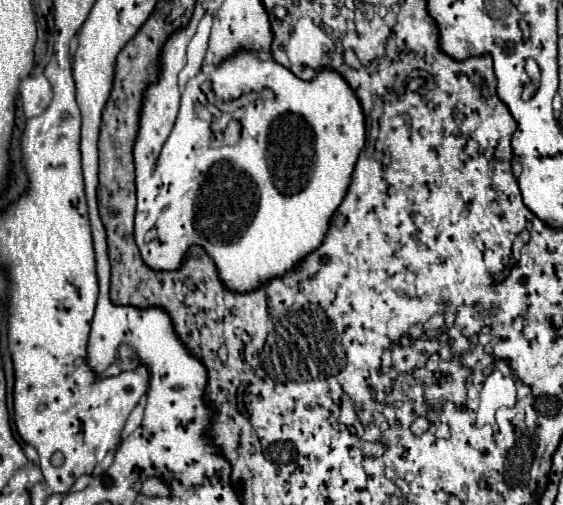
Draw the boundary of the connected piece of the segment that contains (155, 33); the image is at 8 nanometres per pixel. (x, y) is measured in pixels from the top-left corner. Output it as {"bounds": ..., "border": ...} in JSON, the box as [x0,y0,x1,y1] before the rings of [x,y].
{"bounds":[98,18,176,302],"border":[[[156,18],[156,22],[144,22],[138,34],[122,48],[116,60],[116,76],[112,94],[106,102],[100,128],[100,188],[98,188],[98,210],[108,234],[108,254],[112,264],[110,300],[116,302],[116,290],[120,290],[120,254],[140,254],[134,242],[134,212],[136,212],[136,188],[134,188],[134,164],[132,146],[138,130],[138,116],[144,88],[158,76],[158,56],[162,44],[176,30],[170,18]]]}

